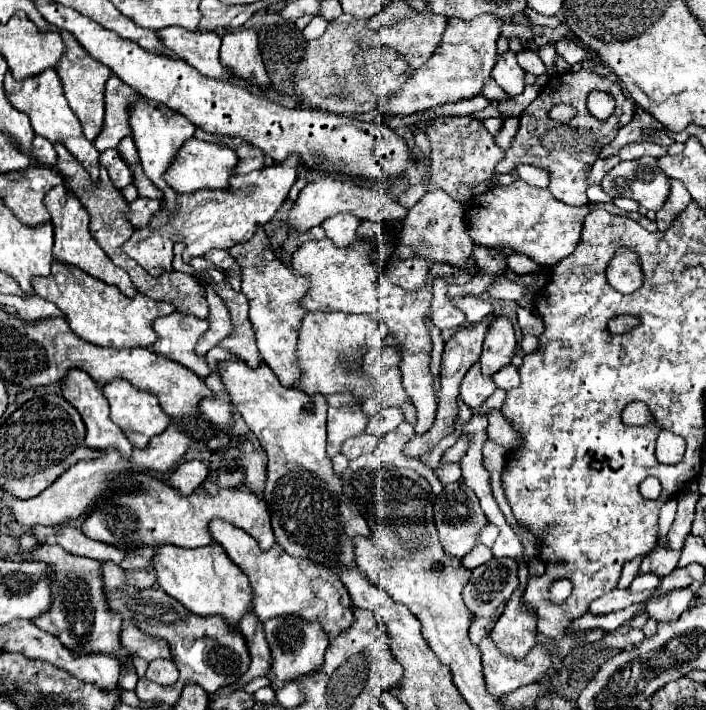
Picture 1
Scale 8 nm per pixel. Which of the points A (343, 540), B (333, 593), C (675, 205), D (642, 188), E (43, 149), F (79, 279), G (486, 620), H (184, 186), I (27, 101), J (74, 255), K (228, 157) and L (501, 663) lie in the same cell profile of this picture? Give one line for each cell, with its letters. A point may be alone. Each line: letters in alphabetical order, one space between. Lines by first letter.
A
B
C
D
E
F
G
H K
I
J
L

